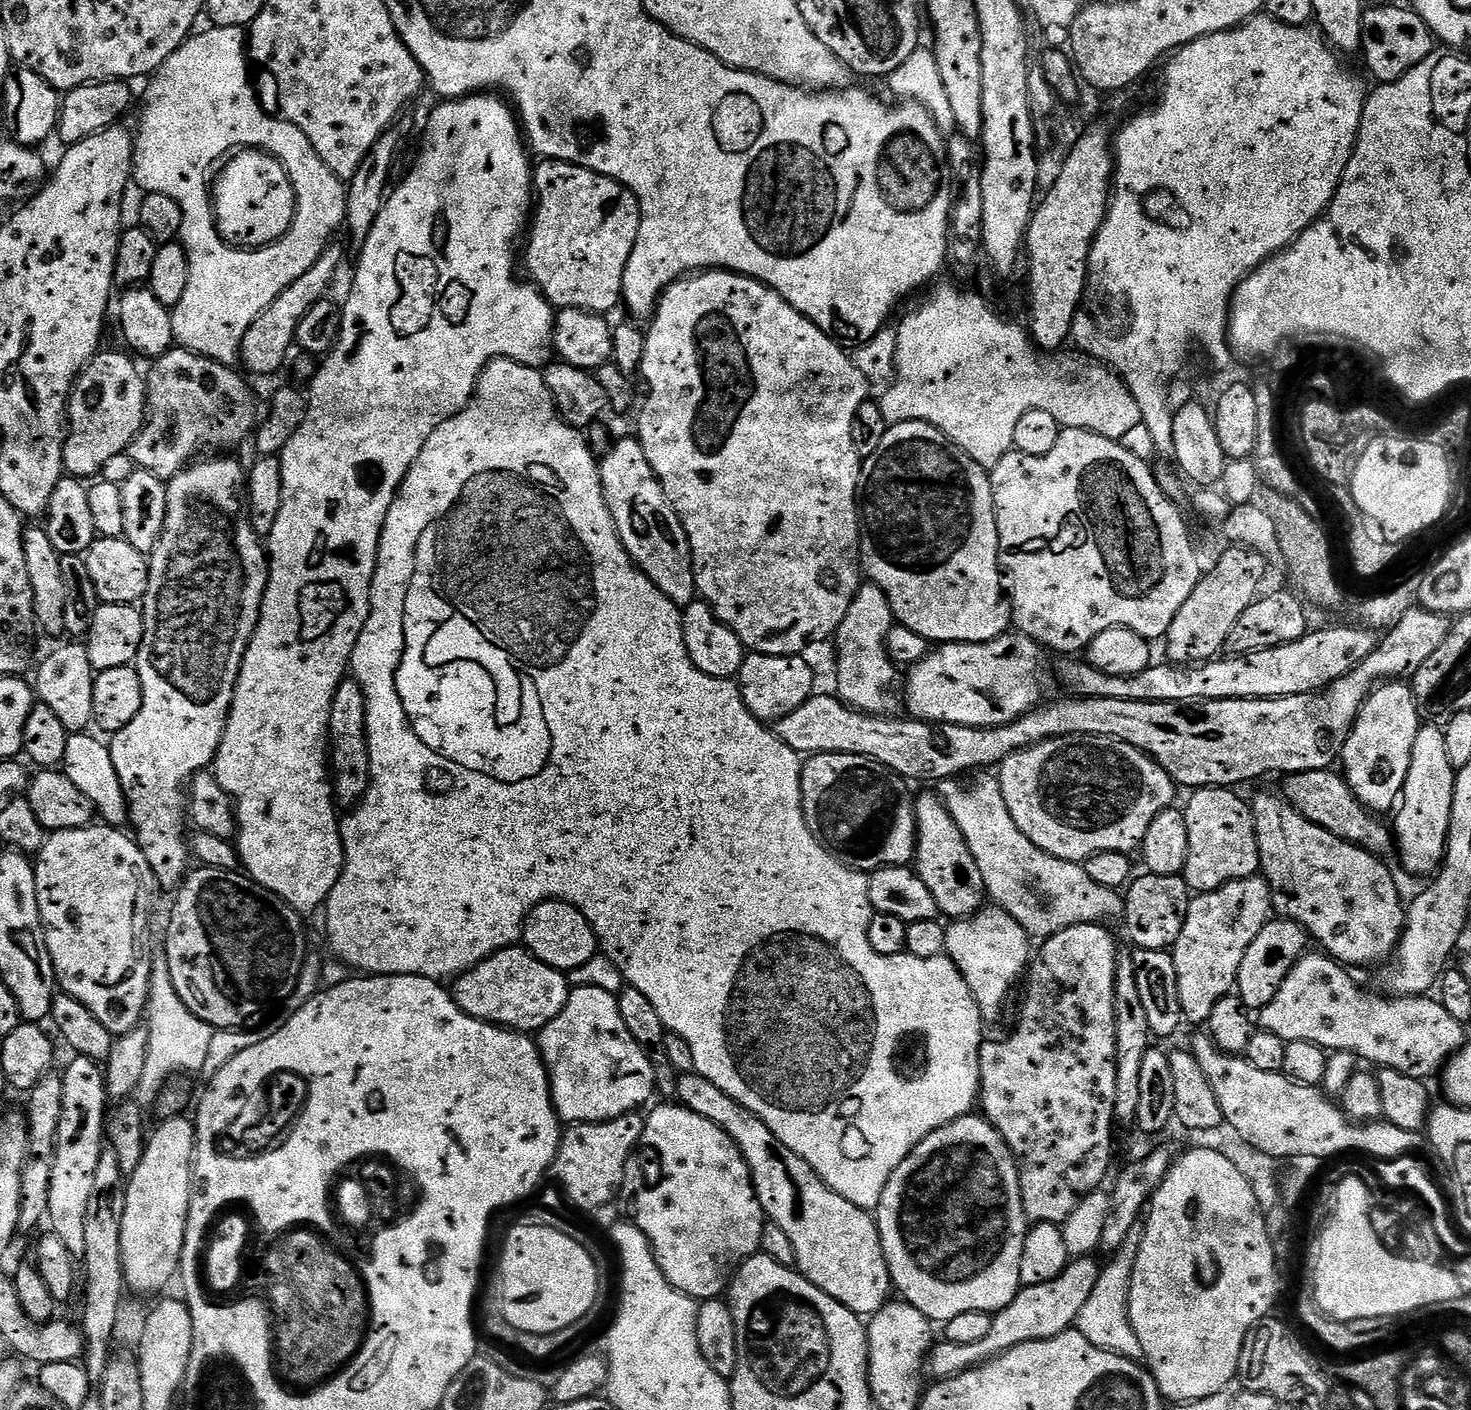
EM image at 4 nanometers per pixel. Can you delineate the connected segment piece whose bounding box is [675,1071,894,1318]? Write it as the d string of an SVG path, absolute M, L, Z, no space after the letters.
M685 1072L679 1077L675 1099L685 1108L694 1110L694 1114L702 1114L702 1118L710 1118L710 1122L714 1122L718 1130L726 1130L726 1134L730 1134L746 1166L752 1171L752 1181L760 1205L764 1208L765 1217L771 1223L782 1226L786 1234L790 1234L790 1243L794 1245L796 1255L796 1271L803 1274L814 1286L818 1286L818 1290L830 1294L834 1302L842 1302L842 1306L846 1306L846 1310L850 1310L855 1316L870 1318L889 1303L894 1285L882 1250L880 1231L871 1211L854 1206L854 1202L846 1202L842 1194L838 1194L833 1188L828 1188L819 1174L806 1161L798 1158L798 1154L794 1154L790 1146L782 1146L782 1142L778 1142L770 1126L766 1126L766 1122L762 1122L758 1114L734 1102L730 1094L718 1090L714 1082L702 1078L697 1072Z

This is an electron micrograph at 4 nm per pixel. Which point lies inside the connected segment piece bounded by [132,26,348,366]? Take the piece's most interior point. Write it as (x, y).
(200, 106)

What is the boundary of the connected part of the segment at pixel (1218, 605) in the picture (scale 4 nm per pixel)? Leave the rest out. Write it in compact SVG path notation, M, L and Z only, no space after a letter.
M1230 546L1226 549L1218 564L1201 577L1194 594L1186 598L1182 610L1174 614L1174 622L1170 622L1166 637L1167 659L1173 665L1188 666L1215 659L1227 645L1230 631L1237 624L1238 618L1259 595L1258 588L1266 574L1267 560L1249 548Z

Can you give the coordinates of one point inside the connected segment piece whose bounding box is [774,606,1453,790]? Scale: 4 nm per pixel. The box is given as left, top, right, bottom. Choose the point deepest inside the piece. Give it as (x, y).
(1201, 743)

